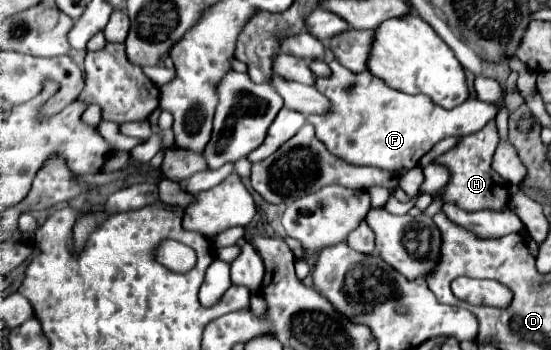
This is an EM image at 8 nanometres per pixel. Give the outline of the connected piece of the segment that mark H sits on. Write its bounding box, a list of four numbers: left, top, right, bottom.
[434,121,508,209]

